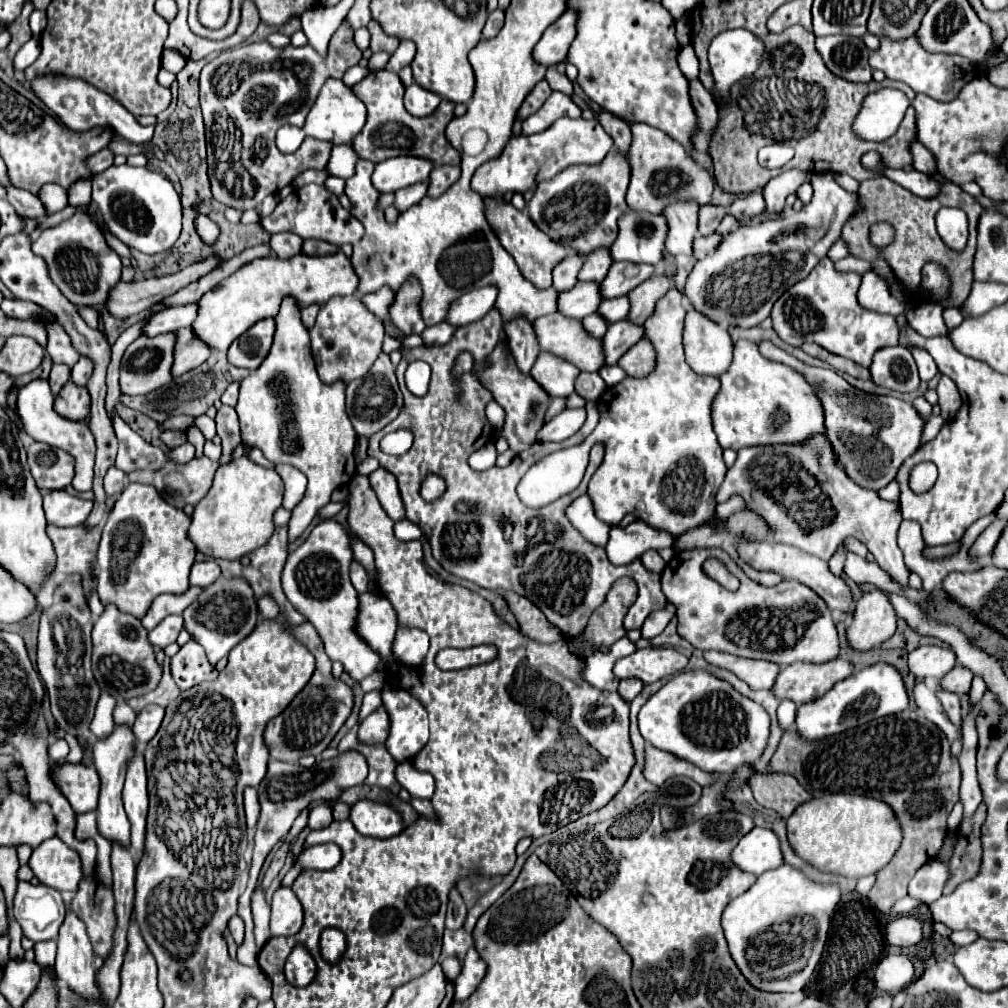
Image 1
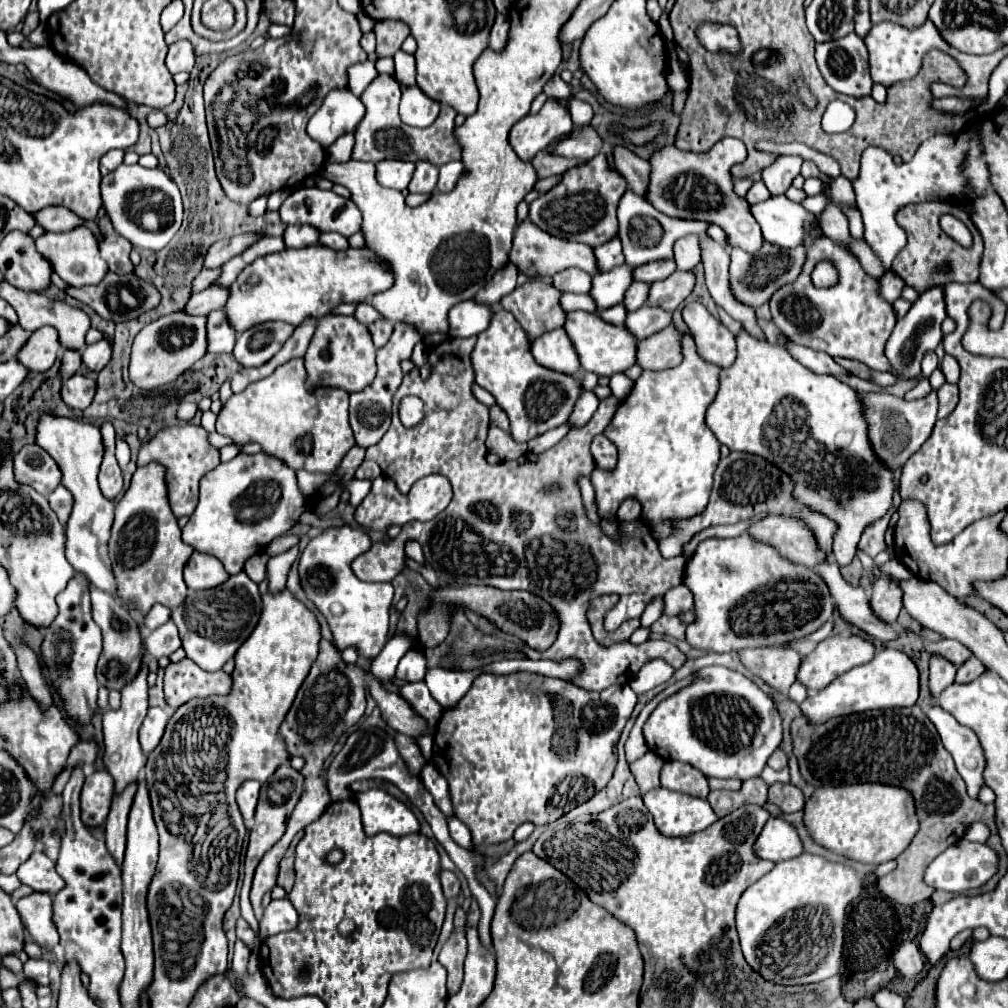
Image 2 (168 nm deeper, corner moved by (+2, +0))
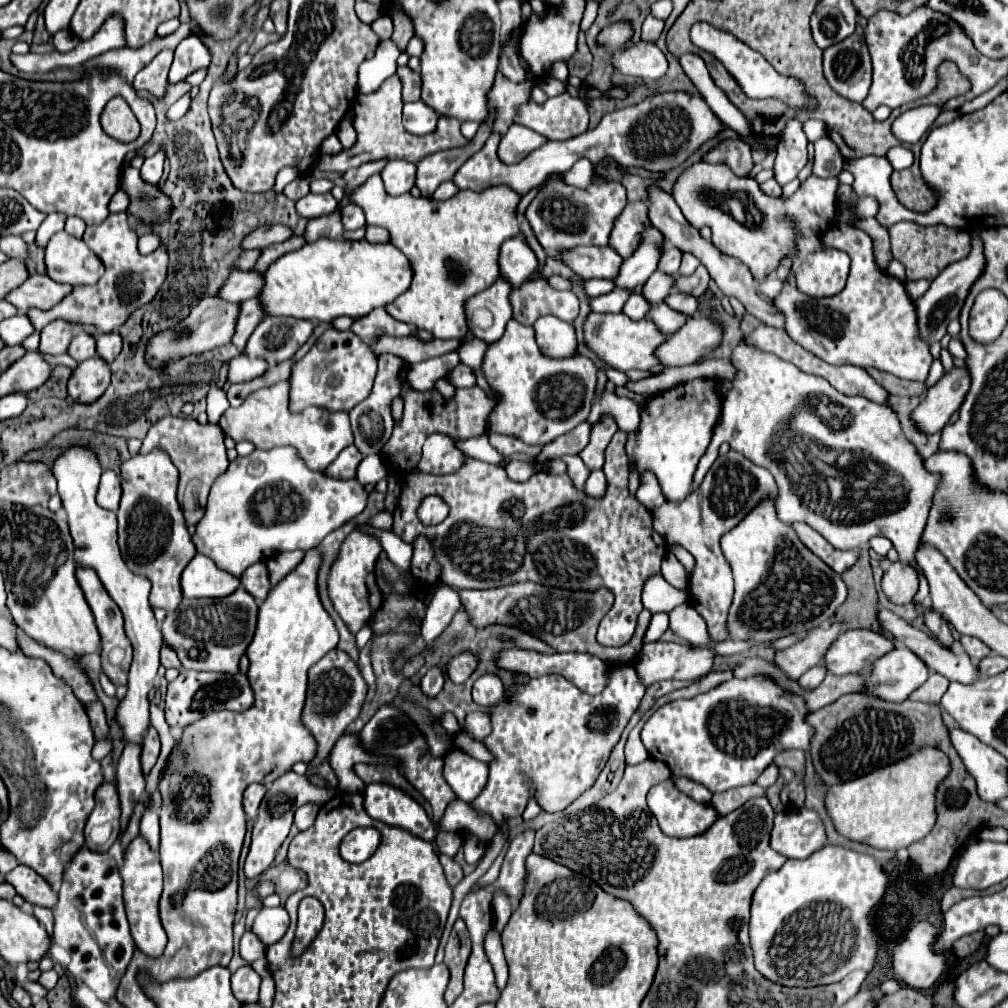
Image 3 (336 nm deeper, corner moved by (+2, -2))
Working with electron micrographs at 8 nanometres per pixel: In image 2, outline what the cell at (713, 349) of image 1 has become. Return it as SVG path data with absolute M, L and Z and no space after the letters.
M701 302L683 306L683 320L695 336L699 356L721 368L731 366L735 360L735 336L715 320Z

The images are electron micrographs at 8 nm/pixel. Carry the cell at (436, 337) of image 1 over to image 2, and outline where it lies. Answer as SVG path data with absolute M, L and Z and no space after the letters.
M465 300L451 308L451 330L453 338L469 338L479 336L491 324L491 306L481 304L477 300Z

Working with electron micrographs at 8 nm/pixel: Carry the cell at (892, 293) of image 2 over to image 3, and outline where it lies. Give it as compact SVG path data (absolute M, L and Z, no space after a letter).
M905 280L903 282L905 284L905 292L913 298L913 300L917 300L919 296L923 296L925 292L927 292L927 288L929 288L929 282L927 280Z

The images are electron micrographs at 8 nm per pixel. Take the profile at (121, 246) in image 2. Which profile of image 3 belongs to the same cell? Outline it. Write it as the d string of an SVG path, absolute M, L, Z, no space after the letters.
M125 212L109 214L107 220L103 220L101 224L87 226L83 240L105 264L105 276L95 286L75 286L69 296L65 296L55 308L47 310L47 312L43 312L39 308L31 308L31 312L27 312L27 318L31 320L35 332L23 342L23 346L27 350L31 350L31 346L39 344L41 328L57 318L67 320L71 324L91 324L91 326L99 328L101 332L113 332L119 328L119 324L123 324L123 320L127 320L131 310L151 302L155 292L163 284L165 272L167 272L165 248L157 248L149 256L141 256L137 252L137 234L129 228Z

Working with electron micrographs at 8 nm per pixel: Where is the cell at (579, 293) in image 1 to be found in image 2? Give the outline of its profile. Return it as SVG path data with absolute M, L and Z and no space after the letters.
M621 264L607 272L595 274L591 296L595 298L595 304L599 306L599 310L611 308L611 306L617 306L623 302L625 292L633 282L635 282L633 268L627 264Z

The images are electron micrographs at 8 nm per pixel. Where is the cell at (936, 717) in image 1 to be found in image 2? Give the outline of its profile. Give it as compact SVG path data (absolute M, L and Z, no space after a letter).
M939 706L929 708L927 716L935 724L945 748L951 752L957 772L965 780L969 796L977 798L979 790L985 786L983 770L987 764L985 752L977 734L971 728L959 724L949 712L945 712Z

